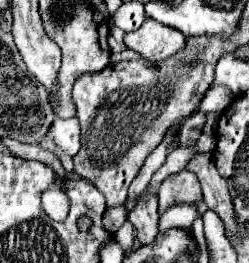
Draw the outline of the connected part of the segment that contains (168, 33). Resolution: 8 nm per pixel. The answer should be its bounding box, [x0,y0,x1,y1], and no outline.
[124,20,186,62]

